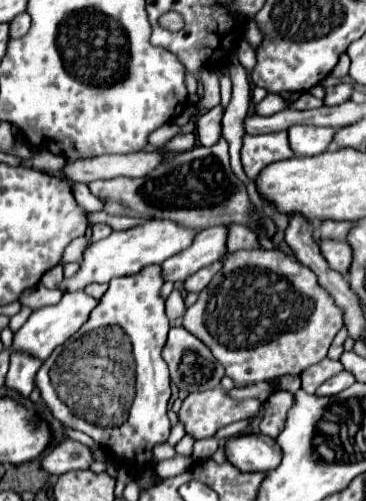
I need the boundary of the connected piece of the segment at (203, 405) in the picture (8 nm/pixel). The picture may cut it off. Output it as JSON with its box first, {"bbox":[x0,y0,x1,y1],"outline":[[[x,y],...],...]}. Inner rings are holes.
{"bbox":[178,390,260,440],"outline":[[[206,390],[198,394],[188,394],[178,412],[178,422],[184,426],[186,434],[194,440],[210,438],[220,428],[244,420],[258,412],[260,400],[232,400],[224,390]]]}

